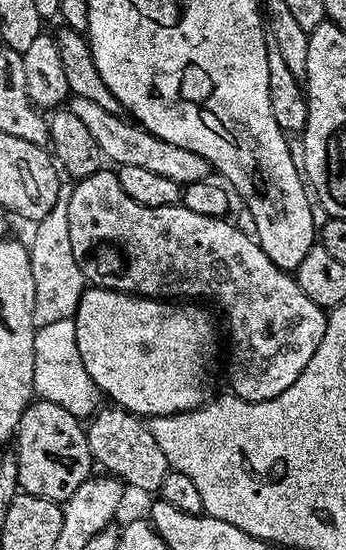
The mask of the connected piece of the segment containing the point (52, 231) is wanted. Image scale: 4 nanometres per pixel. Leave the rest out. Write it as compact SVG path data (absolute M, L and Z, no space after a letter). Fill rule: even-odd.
M65 187L58 190L58 200L54 208L35 225L32 242L29 243L31 256L31 276L34 277L34 322L37 329L55 321L73 319L77 306L84 293L88 281L84 273L77 267L71 247L68 212L68 192Z

